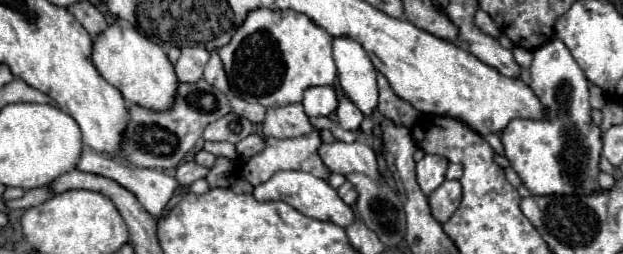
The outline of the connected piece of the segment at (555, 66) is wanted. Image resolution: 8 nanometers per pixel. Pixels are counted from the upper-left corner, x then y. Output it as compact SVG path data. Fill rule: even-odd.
M551 39L533 53L531 89L545 107L541 121L513 119L501 133L505 155L533 195L591 195L597 191L601 129L593 123L589 81L563 41Z

